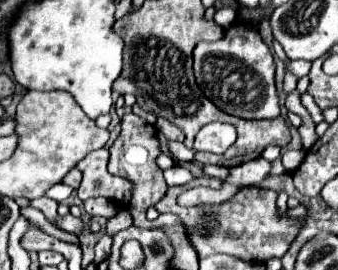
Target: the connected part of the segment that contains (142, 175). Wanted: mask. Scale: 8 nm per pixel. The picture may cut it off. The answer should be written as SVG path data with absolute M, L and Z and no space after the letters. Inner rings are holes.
M125 113L121 119L121 133L115 139L115 143L109 147L111 159L109 159L109 173L131 179L133 184L133 197L129 203L129 211L133 215L133 223L137 227L151 229L151 221L147 221L146 213L149 207L154 206L166 193L168 185L165 182L163 171L157 167L155 159L161 153L157 131L153 125L149 125L145 119L137 117L135 113Z

